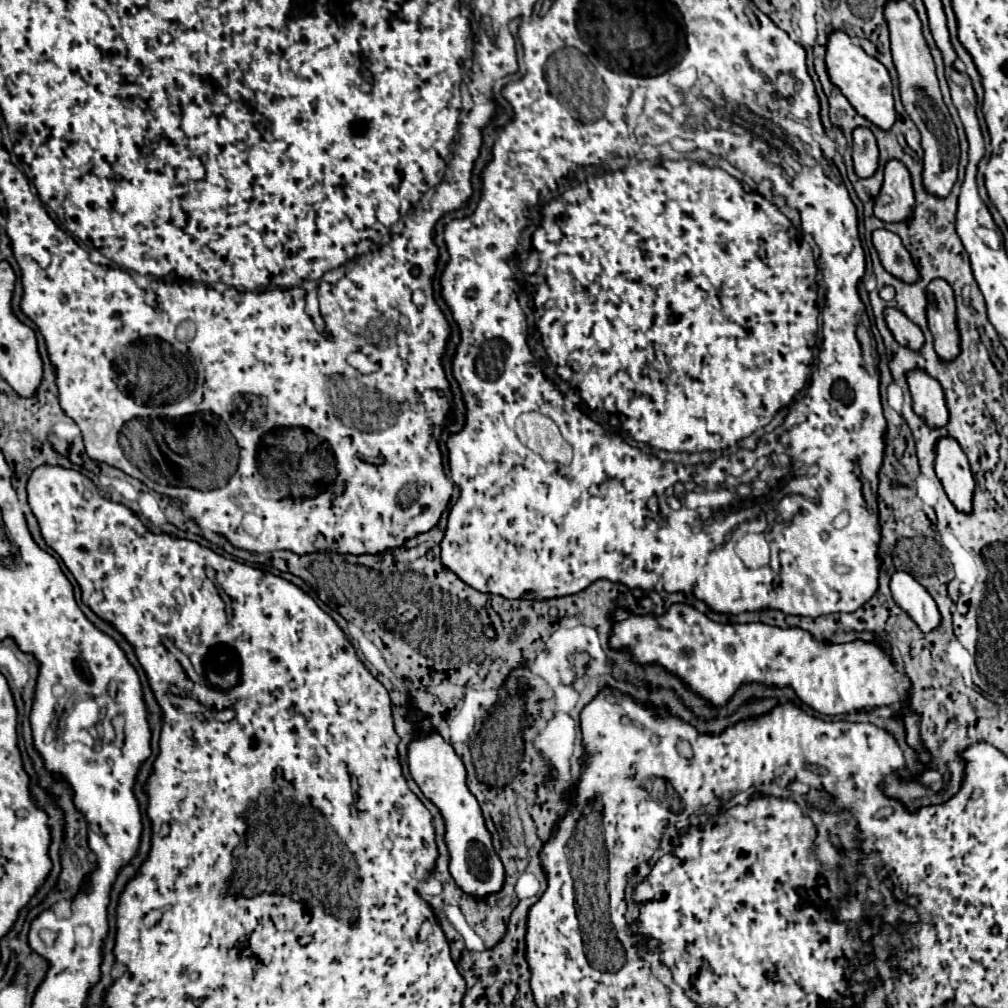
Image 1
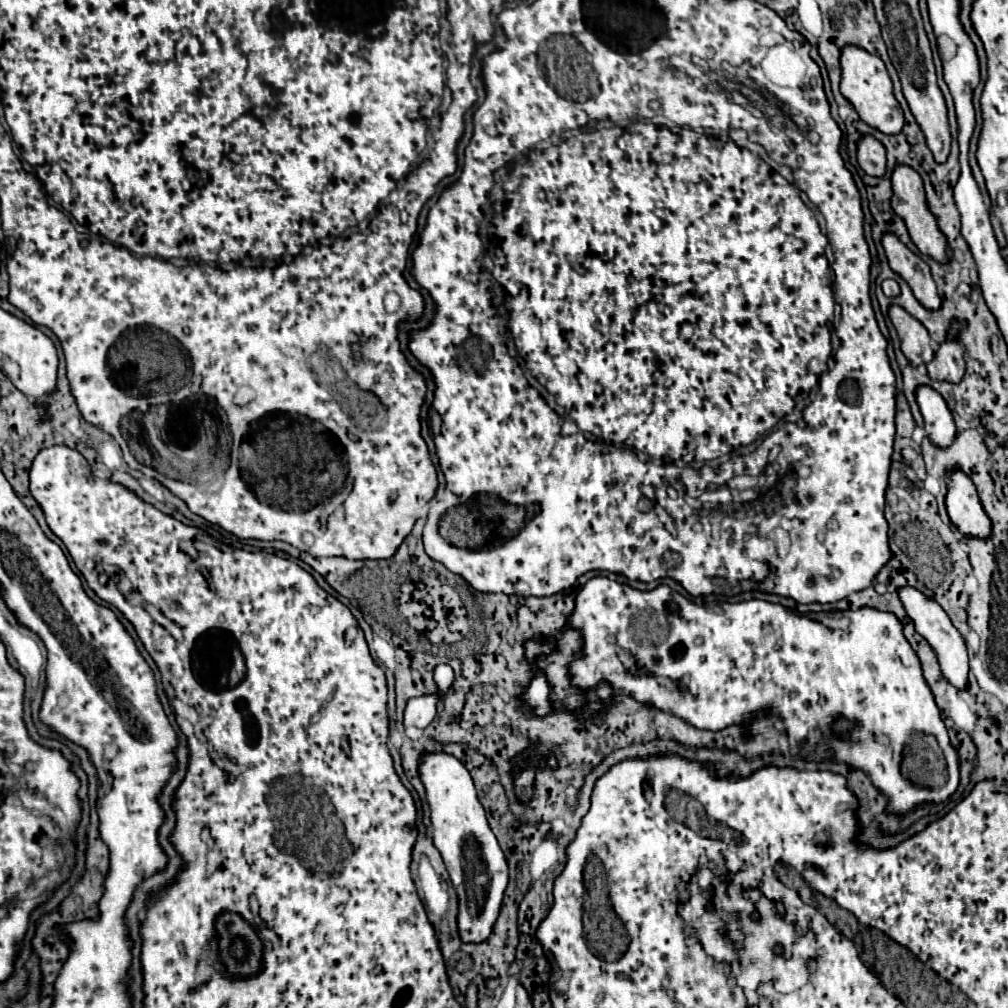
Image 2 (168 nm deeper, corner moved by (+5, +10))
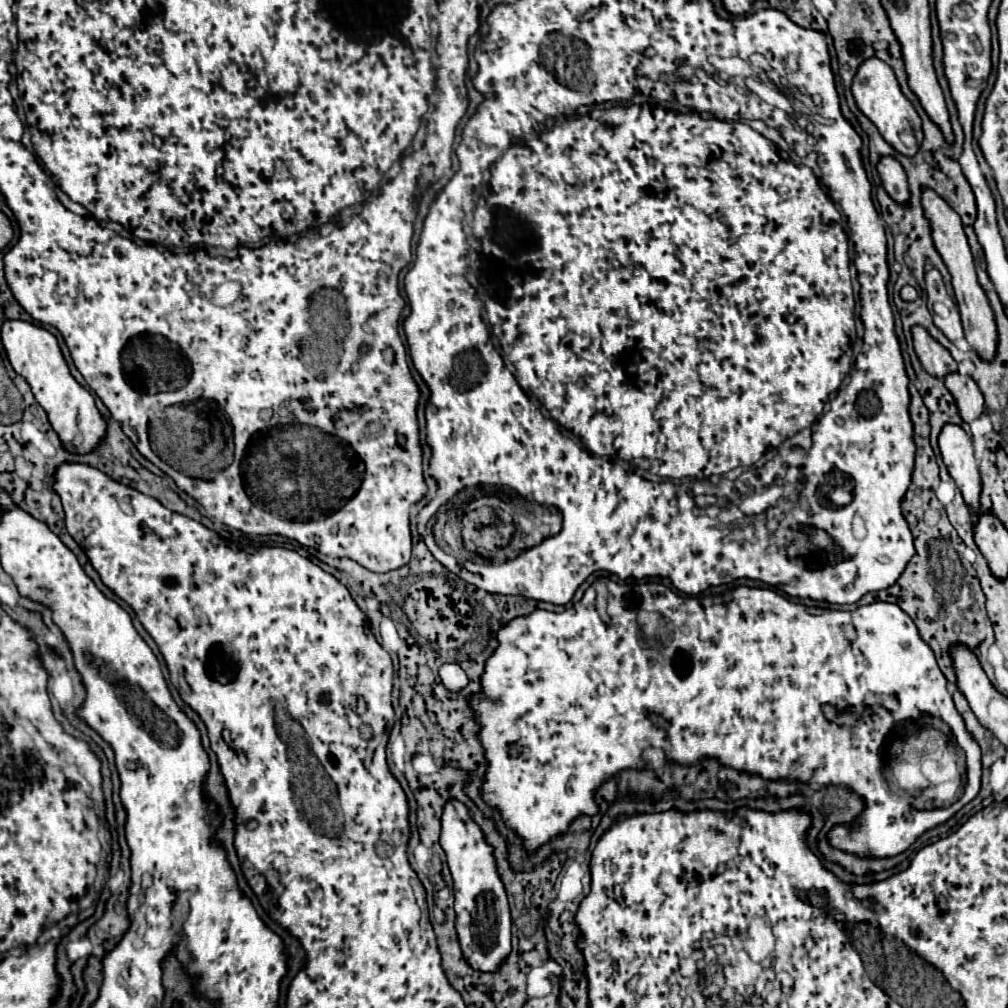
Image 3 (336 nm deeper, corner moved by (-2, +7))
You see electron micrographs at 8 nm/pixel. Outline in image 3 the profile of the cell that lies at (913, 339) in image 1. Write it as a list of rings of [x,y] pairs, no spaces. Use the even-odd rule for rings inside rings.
[[[914,325],[910,333],[914,351],[928,375],[942,379],[944,375],[956,371],[956,361],[952,359],[952,355],[934,337],[930,337],[930,333],[922,325]]]

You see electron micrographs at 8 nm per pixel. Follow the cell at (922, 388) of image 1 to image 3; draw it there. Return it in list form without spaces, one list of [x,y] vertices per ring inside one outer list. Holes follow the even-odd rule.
[[[946,423],[938,435],[938,447],[948,473],[962,491],[964,501],[970,505],[972,515],[980,513],[978,493],[980,493],[980,473],[978,461],[974,457],[972,437],[954,423]]]

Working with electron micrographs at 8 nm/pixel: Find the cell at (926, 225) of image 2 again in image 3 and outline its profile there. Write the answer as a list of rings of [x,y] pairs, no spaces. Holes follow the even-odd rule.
[[[922,187],[922,209],[924,209],[924,217],[930,221],[934,247],[940,253],[944,265],[948,267],[948,273],[952,275],[952,287],[954,287],[954,295],[956,295],[962,325],[964,325],[964,337],[982,359],[992,359],[994,351],[996,351],[996,343],[998,343],[994,313],[990,309],[990,303],[986,301],[986,295],[982,293],[982,287],[978,285],[974,259],[972,259],[968,241],[966,241],[966,235],[962,229],[962,221],[960,221],[958,213],[954,213],[954,209],[950,209],[948,203],[928,187]]]

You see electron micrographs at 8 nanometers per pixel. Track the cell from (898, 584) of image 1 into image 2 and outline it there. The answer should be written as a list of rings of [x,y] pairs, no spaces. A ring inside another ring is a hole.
[[[907,586],[907,588],[901,588],[899,590],[899,596],[901,596],[901,602],[909,614],[909,618],[915,622],[915,630],[931,644],[933,652],[937,654],[937,660],[939,660],[939,666],[941,666],[941,672],[943,672],[943,678],[955,686],[957,690],[967,690],[969,686],[969,656],[967,656],[967,646],[965,646],[965,640],[963,636],[957,632],[957,628],[951,624],[949,616],[945,614],[945,610],[935,602],[935,600],[929,600],[925,598],[919,590]]]

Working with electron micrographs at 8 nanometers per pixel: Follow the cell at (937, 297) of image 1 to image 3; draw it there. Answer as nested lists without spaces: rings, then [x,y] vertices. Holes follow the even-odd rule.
[[[948,373],[944,377],[944,385],[948,387],[948,391],[954,395],[960,417],[970,423],[976,417],[982,415],[984,411],[984,397],[978,389],[978,385],[974,383],[972,377],[964,377],[958,373]]]

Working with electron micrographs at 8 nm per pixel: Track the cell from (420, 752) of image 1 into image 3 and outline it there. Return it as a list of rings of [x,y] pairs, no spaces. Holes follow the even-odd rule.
[[[448,799],[444,805],[440,845],[448,857],[448,867],[454,879],[456,931],[462,953],[466,955],[468,963],[478,971],[498,969],[498,965],[502,965],[512,949],[512,921],[506,887],[498,875],[494,847],[486,843],[480,825],[474,823],[468,807],[458,799]]]

